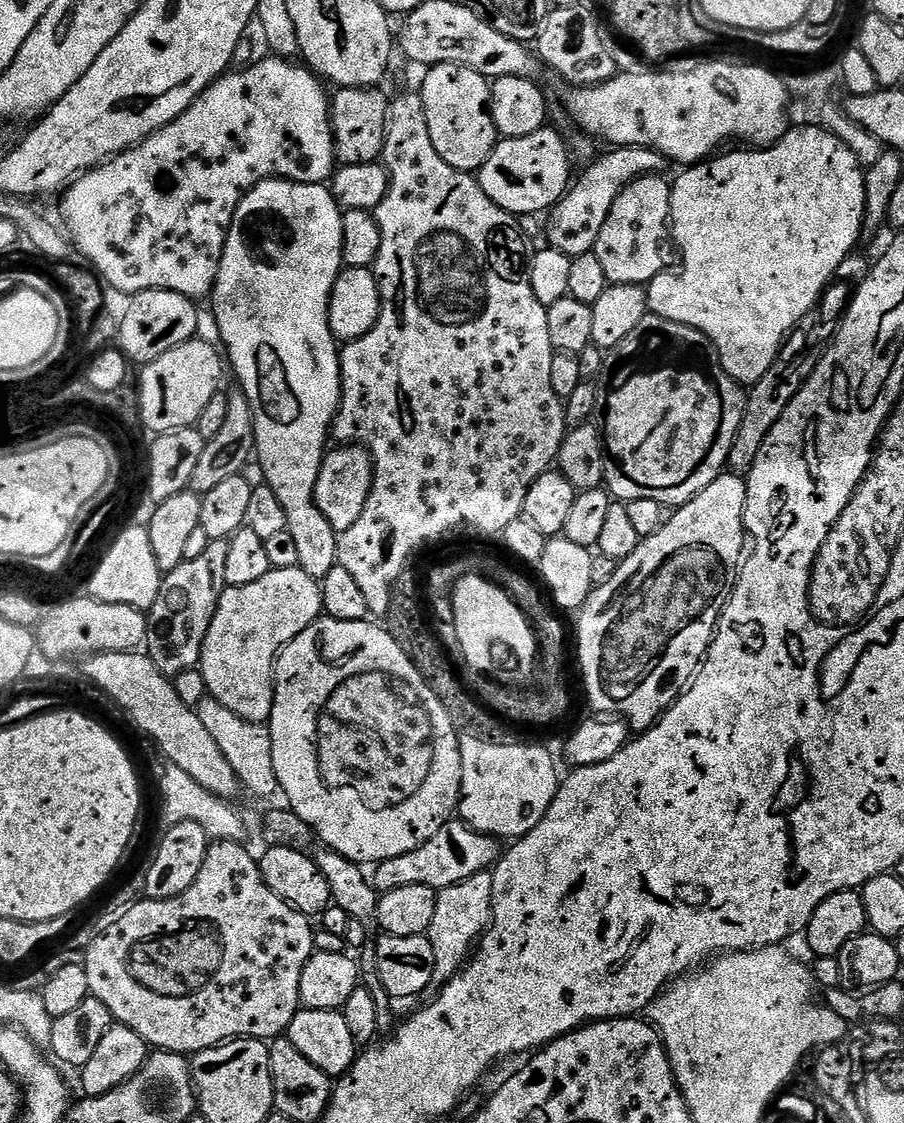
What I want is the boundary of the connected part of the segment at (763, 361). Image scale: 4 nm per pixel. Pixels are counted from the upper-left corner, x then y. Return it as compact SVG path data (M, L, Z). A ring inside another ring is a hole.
M811 126L812 128L796 128L784 133L784 137L777 143L771 146L761 147L759 150L748 150L752 152L732 152L729 156L717 155L715 158L709 158L701 163L693 164L685 167L684 172L677 180L671 181L672 185L672 218L670 221L670 236L676 244L680 247L680 256L684 259L684 269L681 272L671 272L671 270L665 270L659 272L655 278L649 282L646 286L648 289L648 311L651 315L661 316L666 318L670 322L678 322L684 324L687 328L693 328L694 330L701 331L702 334L706 334L709 338L709 342L712 344L713 349L717 356L720 357L720 364L727 366L728 373L730 373L731 380L736 381L741 386L751 386L759 382L762 378L762 374L766 374L766 370L770 370L770 366L776 361L776 356L780 352L780 347L784 345L784 341L788 339L793 328L799 325L800 321L805 319L817 307L816 304L820 300L820 295L824 292L824 287L832 280L832 275L839 270L844 264L844 259L852 252L852 247L859 242L860 236L864 232L864 210L868 207L868 187L864 181L864 173L866 171L865 165L860 163L860 159L854 154L854 150L850 150L850 146L846 146L846 142L839 140L834 134L830 134L826 129L819 126Z

